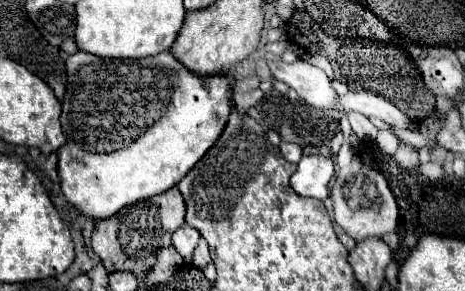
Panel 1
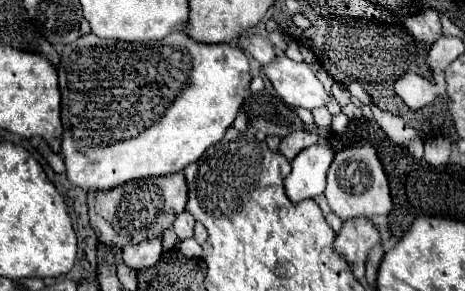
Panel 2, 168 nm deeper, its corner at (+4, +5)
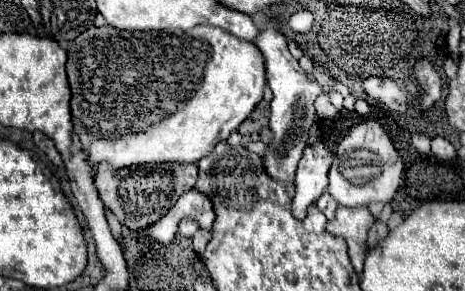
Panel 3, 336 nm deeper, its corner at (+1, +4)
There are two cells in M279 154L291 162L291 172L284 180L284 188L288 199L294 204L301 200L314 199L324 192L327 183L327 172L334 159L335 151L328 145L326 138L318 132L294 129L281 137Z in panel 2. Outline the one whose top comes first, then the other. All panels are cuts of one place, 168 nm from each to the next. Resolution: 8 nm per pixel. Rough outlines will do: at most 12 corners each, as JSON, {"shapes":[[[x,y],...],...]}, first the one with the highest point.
{"shapes":[[[294,129],[281,137],[277,152],[292,163],[318,141],[318,132]],[[321,136],[283,183],[296,204],[324,192],[334,149]]]}

